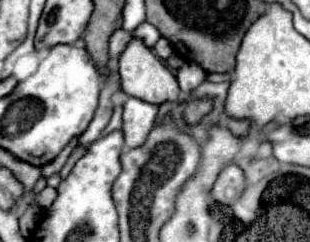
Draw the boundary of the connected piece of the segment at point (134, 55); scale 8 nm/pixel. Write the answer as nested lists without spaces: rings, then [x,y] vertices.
[[[132,37],[130,43],[126,45],[126,49],[120,53],[118,57],[118,73],[120,73],[120,87],[124,93],[144,99],[148,103],[164,103],[164,101],[176,101],[180,97],[180,89],[178,89],[178,81],[176,77],[164,67],[164,63],[160,59],[156,59],[156,55],[142,43],[142,39]]]

